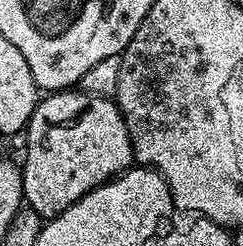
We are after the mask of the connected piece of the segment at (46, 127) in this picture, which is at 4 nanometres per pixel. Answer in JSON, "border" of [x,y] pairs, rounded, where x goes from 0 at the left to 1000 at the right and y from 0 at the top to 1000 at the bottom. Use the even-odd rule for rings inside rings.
{"border":[[[255,366],[206,374],[156,402],[152,439],[128,463],[119,512],[95,541],[103,565],[103,650],[86,667],[95,724],[95,813],[115,841],[169,878],[173,898],[222,894],[276,837],[325,821],[342,789],[424,756],[469,715],[494,715],[551,679],[547,598],[523,545],[523,512],[506,496],[506,463],[477,419],[432,390],[379,390],[333,366]]]}

